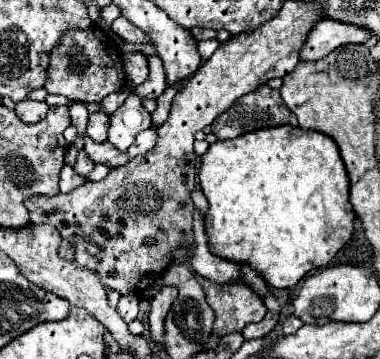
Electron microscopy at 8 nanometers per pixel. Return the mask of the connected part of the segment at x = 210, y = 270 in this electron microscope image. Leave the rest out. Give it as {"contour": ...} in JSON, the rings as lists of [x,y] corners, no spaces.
{"contour":[[[194,208],[194,242],[196,242],[196,248],[194,248],[190,262],[192,262],[192,270],[198,276],[212,280],[216,284],[244,282],[238,264],[232,264],[228,260],[222,260],[218,256],[210,254],[204,224],[202,224],[202,212],[198,208]]]}

